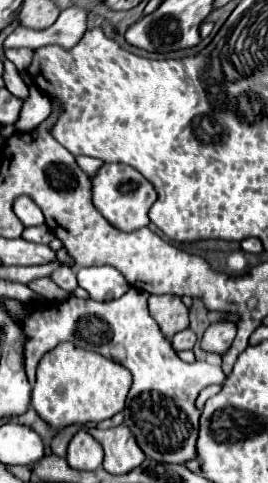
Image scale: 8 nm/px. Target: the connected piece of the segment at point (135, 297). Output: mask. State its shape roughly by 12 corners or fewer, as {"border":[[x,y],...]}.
{"border":[[147,291],[29,307],[25,373],[61,341],[125,365],[147,457],[195,459],[195,397],[222,358],[183,363]]}

